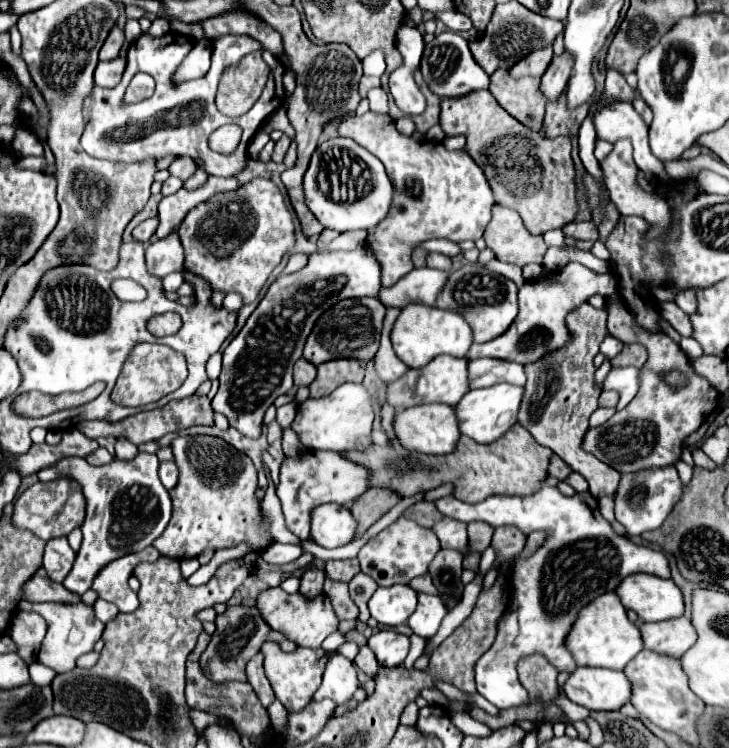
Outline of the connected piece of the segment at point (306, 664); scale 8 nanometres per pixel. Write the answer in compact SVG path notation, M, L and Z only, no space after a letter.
M264 642L262 644L262 654L264 654L266 676L268 676L268 680L270 680L272 688L274 688L276 698L284 704L286 710L300 710L312 700L314 692L320 686L324 668L332 658L332 652L328 652L324 648L318 648L318 650L298 648L296 652L288 654L288 652L280 650L280 646L276 642Z

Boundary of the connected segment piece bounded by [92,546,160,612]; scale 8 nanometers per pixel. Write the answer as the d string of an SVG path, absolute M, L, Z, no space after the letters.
M154 546L116 558L96 574L92 590L98 594L98 598L116 604L120 612L134 612L140 606L140 600L138 594L130 590L128 578L132 576L132 570L138 562L156 562L158 558L160 552Z

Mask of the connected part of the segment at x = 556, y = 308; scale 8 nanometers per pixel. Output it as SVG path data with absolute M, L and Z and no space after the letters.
M570 262L562 270L554 270L548 280L526 280L522 288L518 290L518 304L520 312L512 326L500 334L498 338L484 342L484 344L472 344L472 352L468 358L500 358L500 360L510 360L510 362L520 362L520 364L532 364L540 358L544 358L550 352L556 352L564 348L568 342L572 342L572 334L566 326L566 316L568 312L576 310L580 304L584 304L592 294L602 294L608 296L616 292L618 282L614 274L594 274L586 266L578 262Z

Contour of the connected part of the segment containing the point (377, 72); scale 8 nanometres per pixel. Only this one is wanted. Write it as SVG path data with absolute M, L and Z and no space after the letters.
M372 52L372 56L366 56L362 60L364 66L364 74L366 76L382 76L386 70L386 62L384 62L384 54L382 52Z

